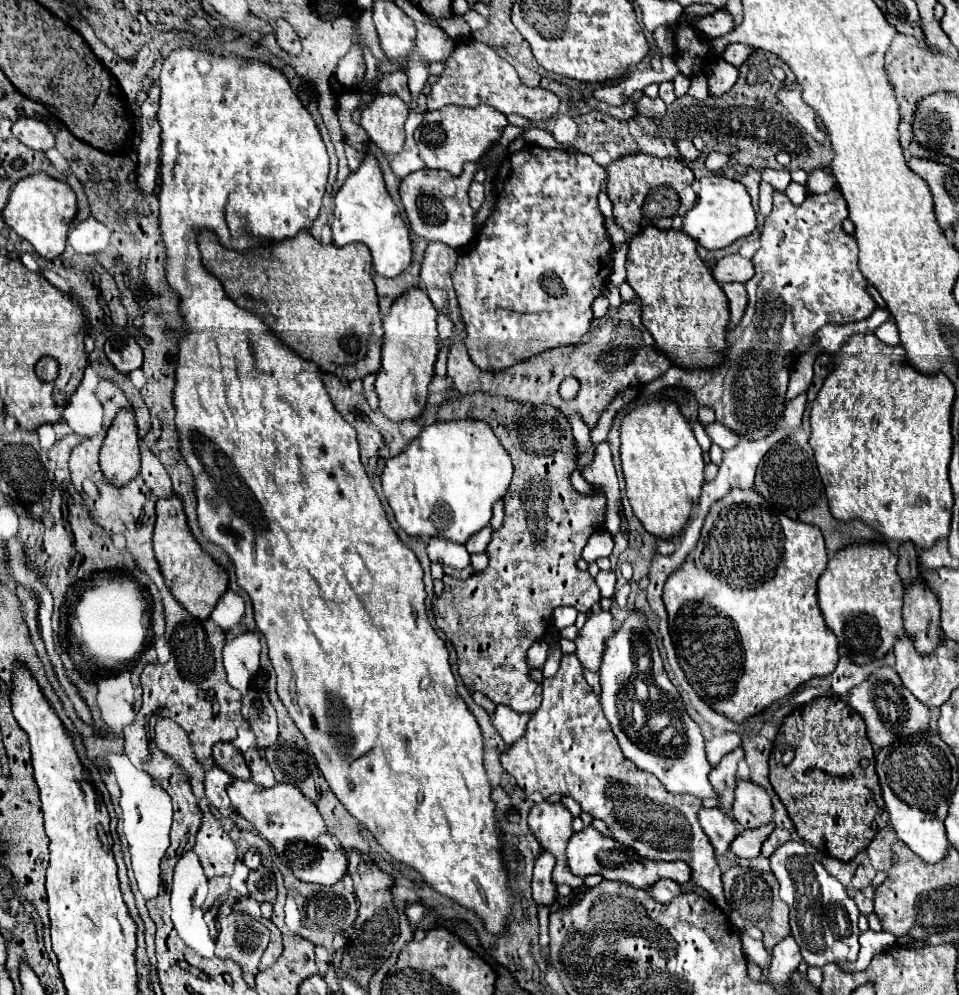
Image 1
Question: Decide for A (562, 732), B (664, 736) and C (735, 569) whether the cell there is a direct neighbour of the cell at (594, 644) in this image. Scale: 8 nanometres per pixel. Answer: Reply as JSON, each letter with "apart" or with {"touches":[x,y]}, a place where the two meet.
{"A":{"touches":[579,661]},"B":{"touches":[605,648]},"C":"apart"}

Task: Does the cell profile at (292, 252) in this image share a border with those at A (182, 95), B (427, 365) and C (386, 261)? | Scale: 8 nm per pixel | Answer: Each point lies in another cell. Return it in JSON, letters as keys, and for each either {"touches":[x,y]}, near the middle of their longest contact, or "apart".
{"A":{"touches":[240,306]},"B":{"touches":[381,344]},"C":{"touches":[363,244]}}

